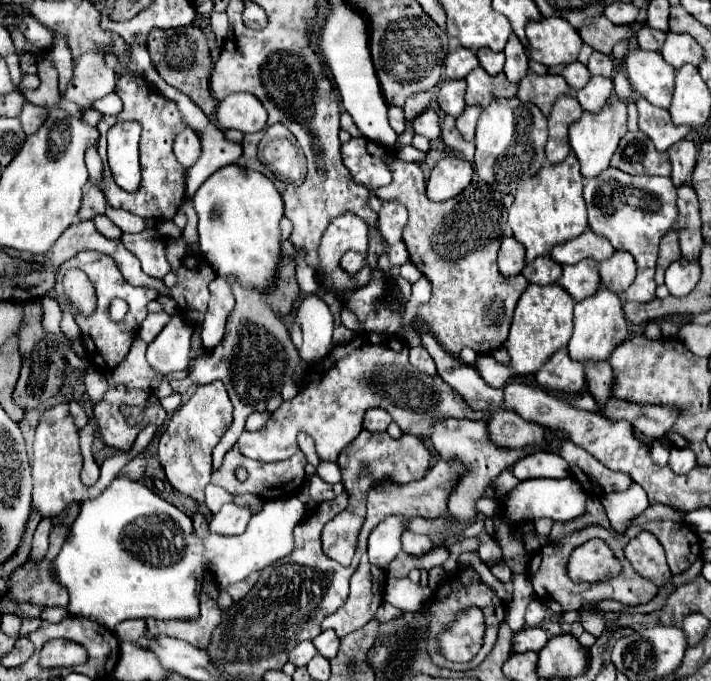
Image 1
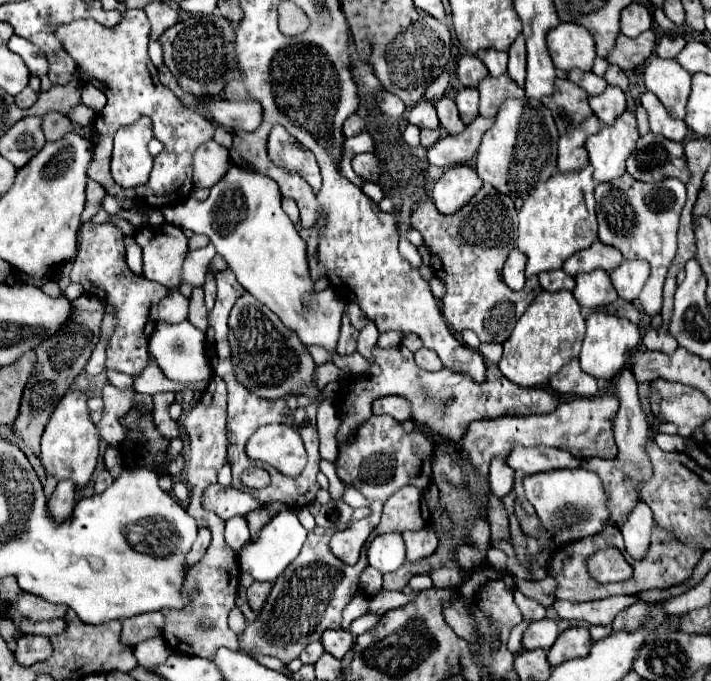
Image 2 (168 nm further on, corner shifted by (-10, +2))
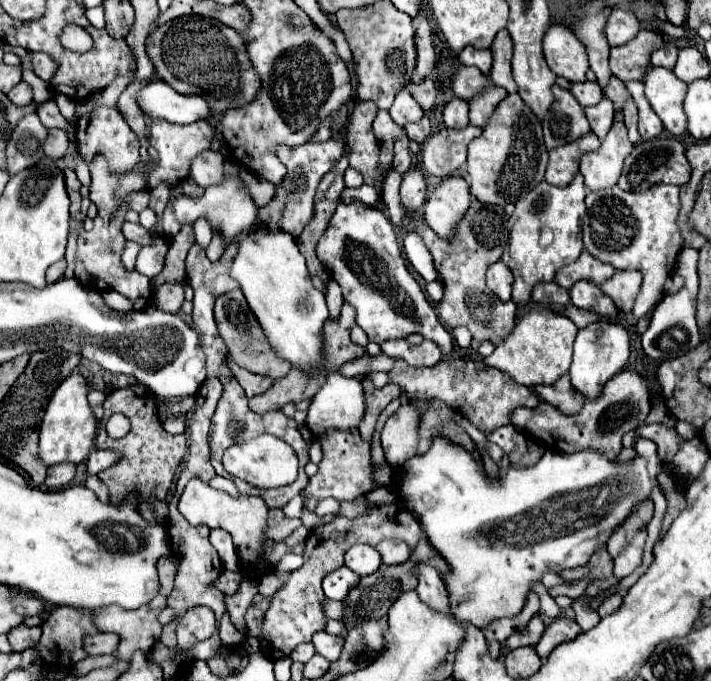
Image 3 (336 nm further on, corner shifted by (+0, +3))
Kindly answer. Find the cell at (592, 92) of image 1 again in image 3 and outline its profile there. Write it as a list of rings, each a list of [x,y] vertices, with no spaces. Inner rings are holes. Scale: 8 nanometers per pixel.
[[[603,98],[599,104],[587,106],[587,108],[585,108],[585,114],[587,114],[587,118],[589,118],[591,130],[593,130],[599,138],[605,138],[605,134],[609,132],[611,124],[613,124],[613,116],[615,116],[613,102],[611,102],[609,98]]]

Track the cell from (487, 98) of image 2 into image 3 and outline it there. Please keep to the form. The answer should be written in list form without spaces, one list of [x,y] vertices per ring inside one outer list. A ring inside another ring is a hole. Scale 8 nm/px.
[[[487,86],[485,92],[481,94],[475,94],[471,100],[469,100],[469,106],[471,106],[471,114],[469,114],[469,122],[473,126],[479,126],[483,128],[485,122],[491,118],[495,106],[507,96],[507,92],[499,86]]]

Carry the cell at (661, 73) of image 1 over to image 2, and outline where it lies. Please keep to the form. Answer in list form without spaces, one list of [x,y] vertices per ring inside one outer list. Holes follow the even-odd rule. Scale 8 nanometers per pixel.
[[[651,55],[643,67],[645,87],[659,97],[671,117],[685,119],[685,103],[691,91],[691,75],[675,59]]]

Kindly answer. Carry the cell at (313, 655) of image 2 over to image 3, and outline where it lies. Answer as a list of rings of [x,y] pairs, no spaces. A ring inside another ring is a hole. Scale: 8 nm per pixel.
[[[309,642],[309,644],[299,644],[293,652],[291,652],[291,660],[293,662],[309,662],[311,658],[313,658],[313,654],[315,654],[315,648],[313,648],[313,644]]]

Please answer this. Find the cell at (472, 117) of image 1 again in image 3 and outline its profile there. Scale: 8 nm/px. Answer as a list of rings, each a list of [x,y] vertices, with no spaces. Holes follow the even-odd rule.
[[[443,128],[421,144],[421,166],[439,178],[451,176],[467,160],[467,144],[481,134],[481,128]]]

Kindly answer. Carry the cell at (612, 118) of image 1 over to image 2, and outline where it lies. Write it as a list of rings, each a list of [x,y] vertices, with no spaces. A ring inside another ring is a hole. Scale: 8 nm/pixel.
[[[625,111],[611,127],[603,127],[597,135],[587,139],[589,163],[593,165],[595,183],[607,183],[619,179],[625,173],[625,161],[639,139],[637,119],[633,113]]]

